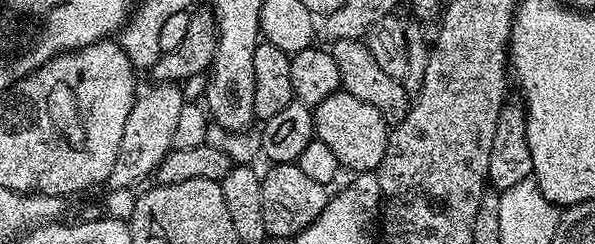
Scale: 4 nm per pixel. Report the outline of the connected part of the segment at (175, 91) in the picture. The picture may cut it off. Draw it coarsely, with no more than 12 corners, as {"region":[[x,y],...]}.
{"region":[[182,86],[138,96],[107,182],[125,191],[173,148]]}

